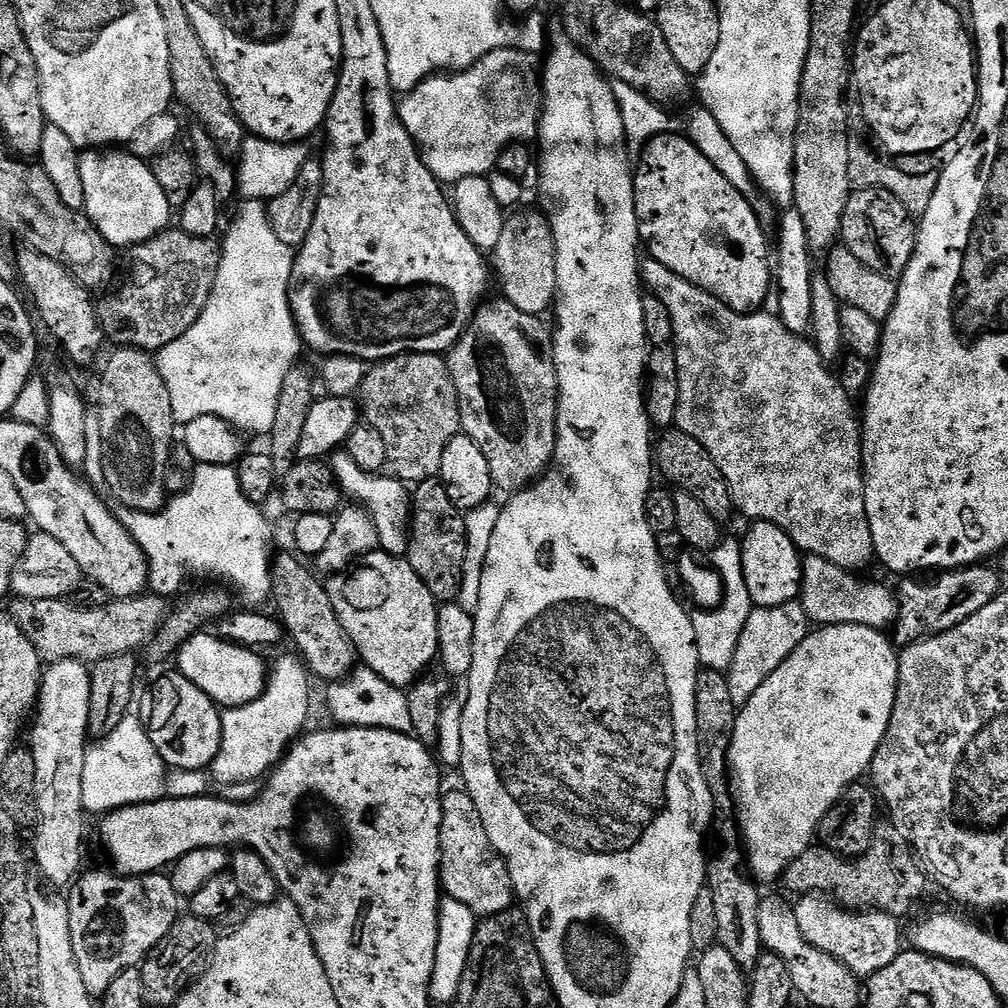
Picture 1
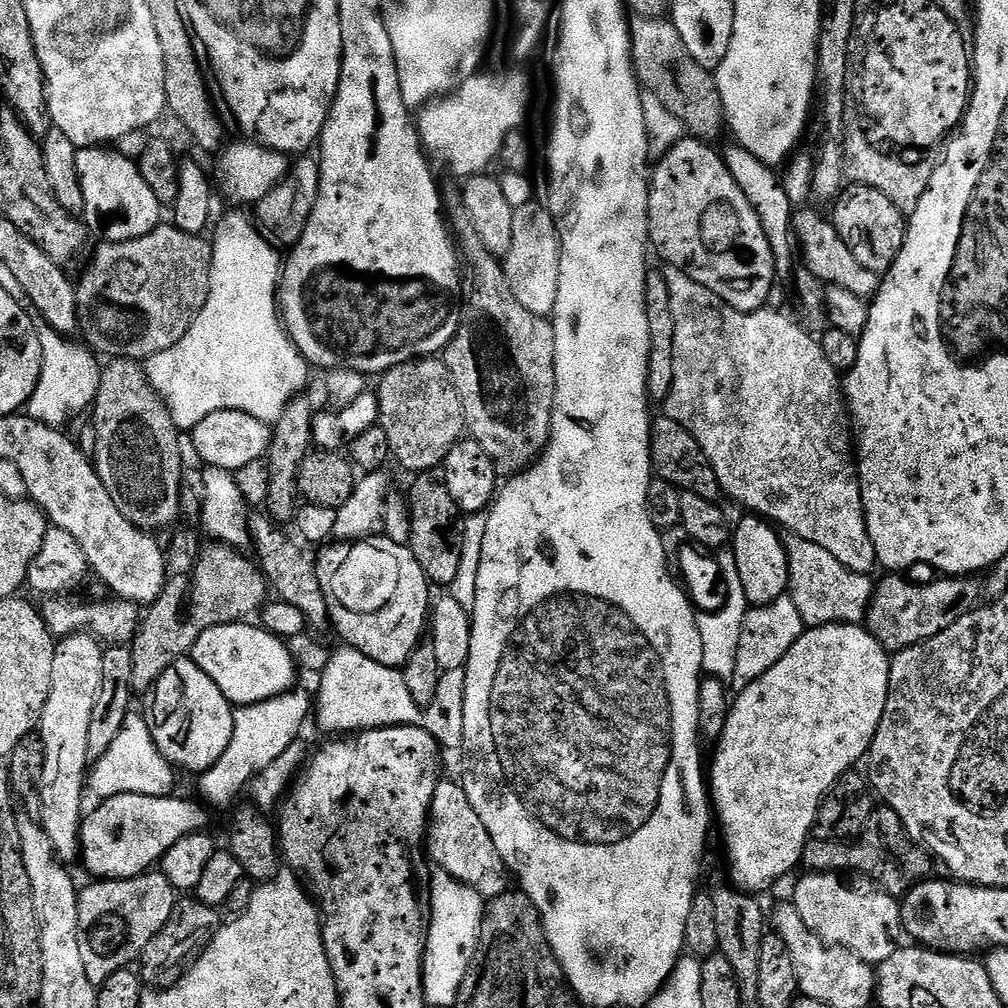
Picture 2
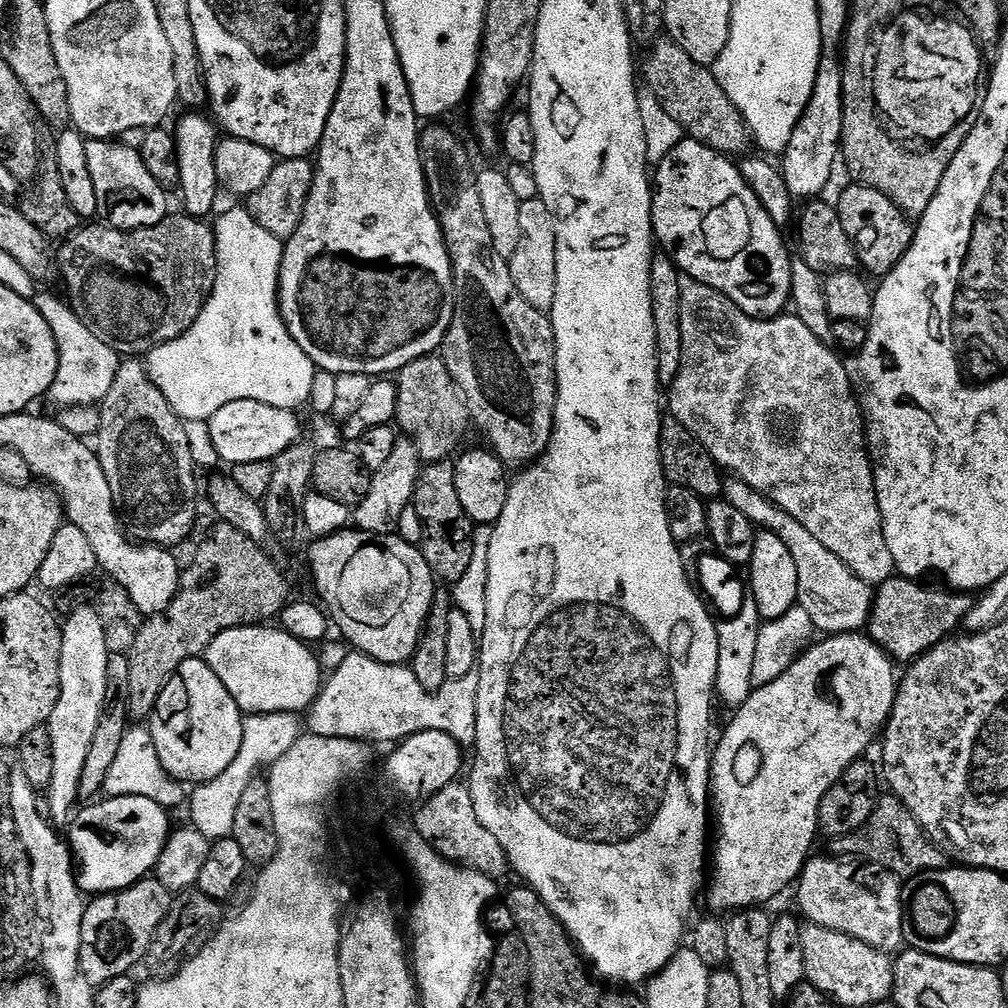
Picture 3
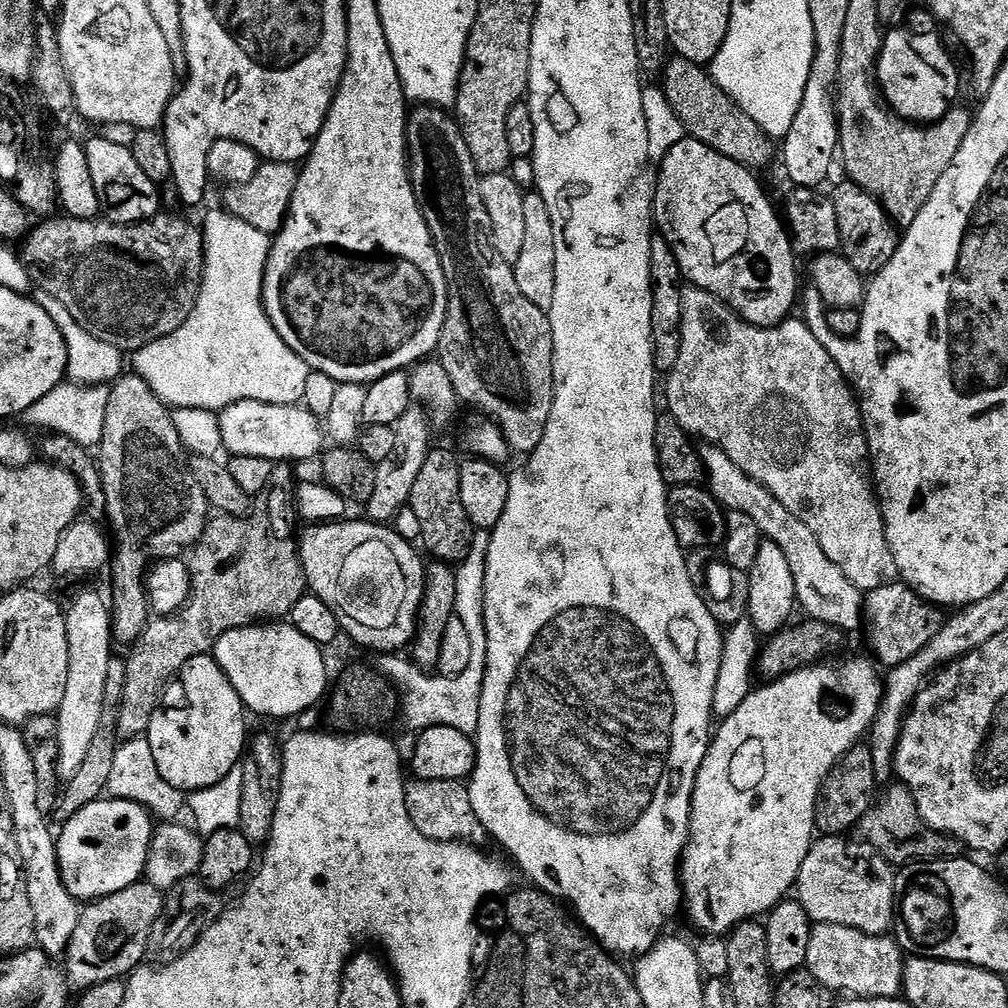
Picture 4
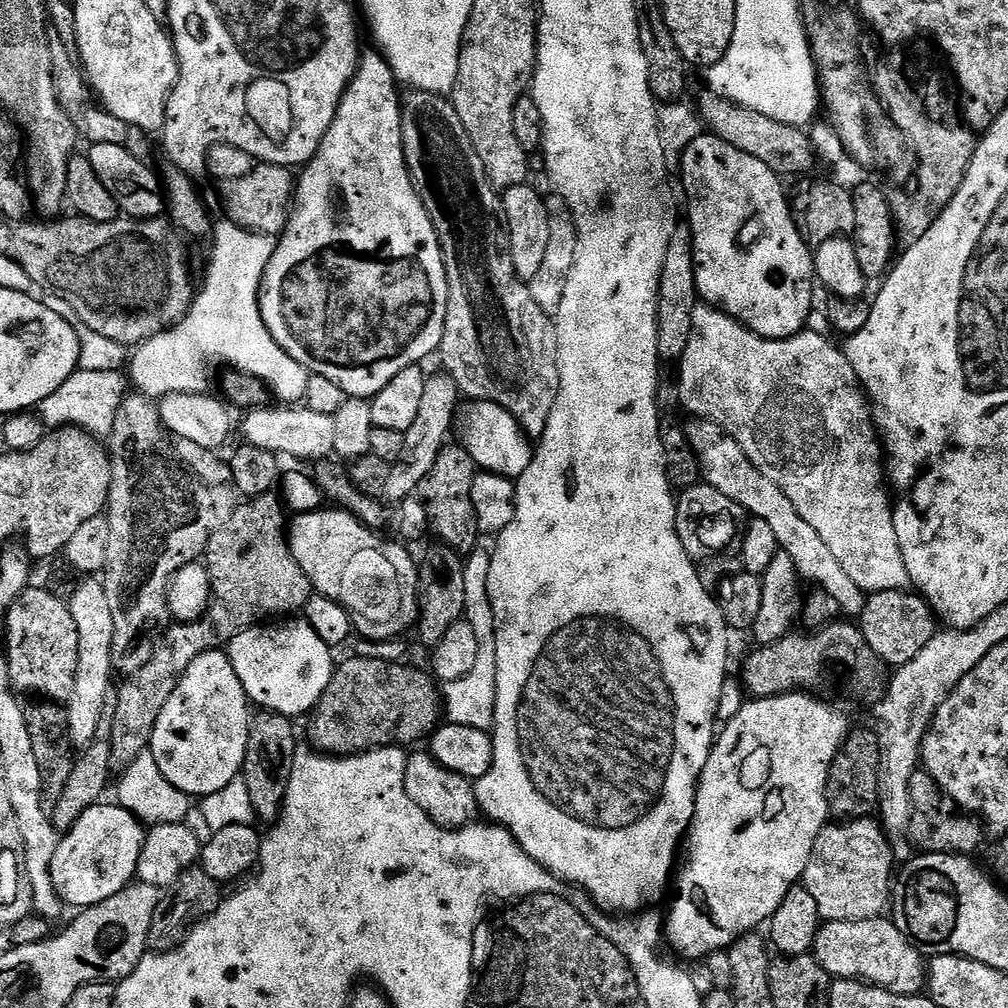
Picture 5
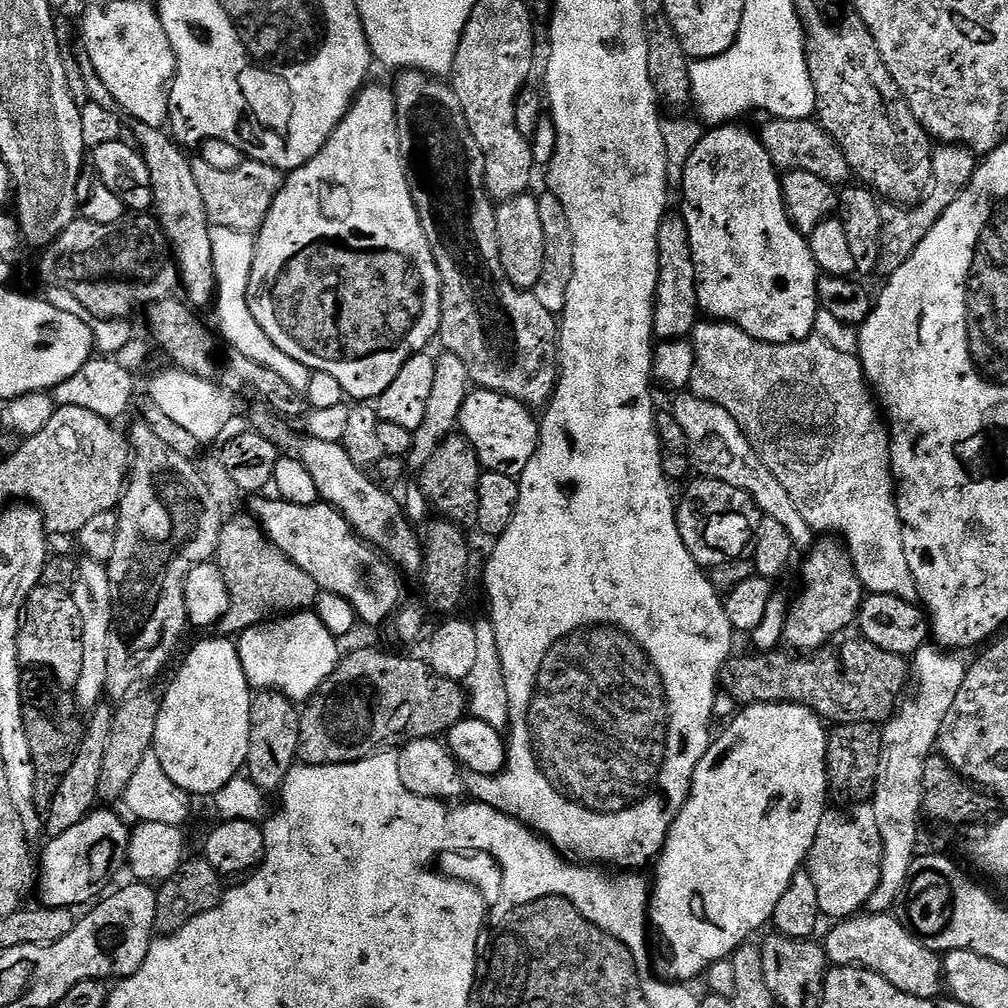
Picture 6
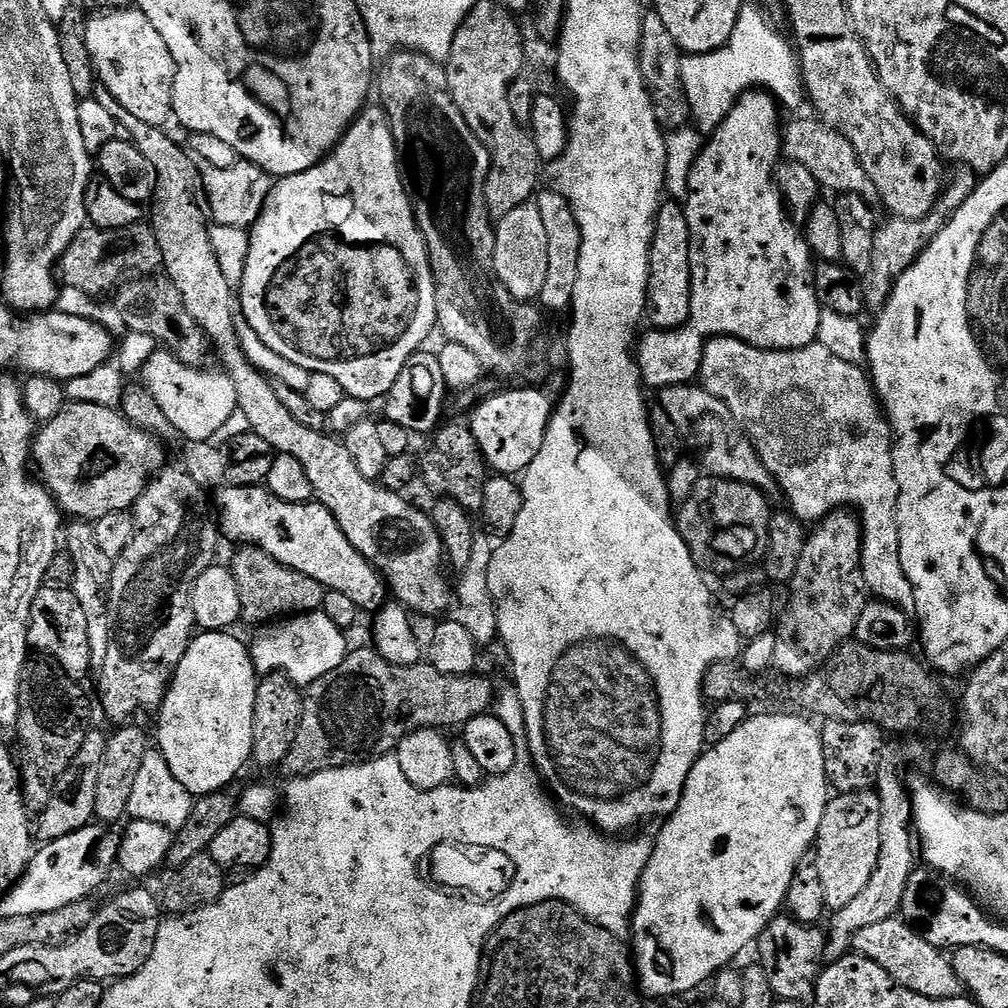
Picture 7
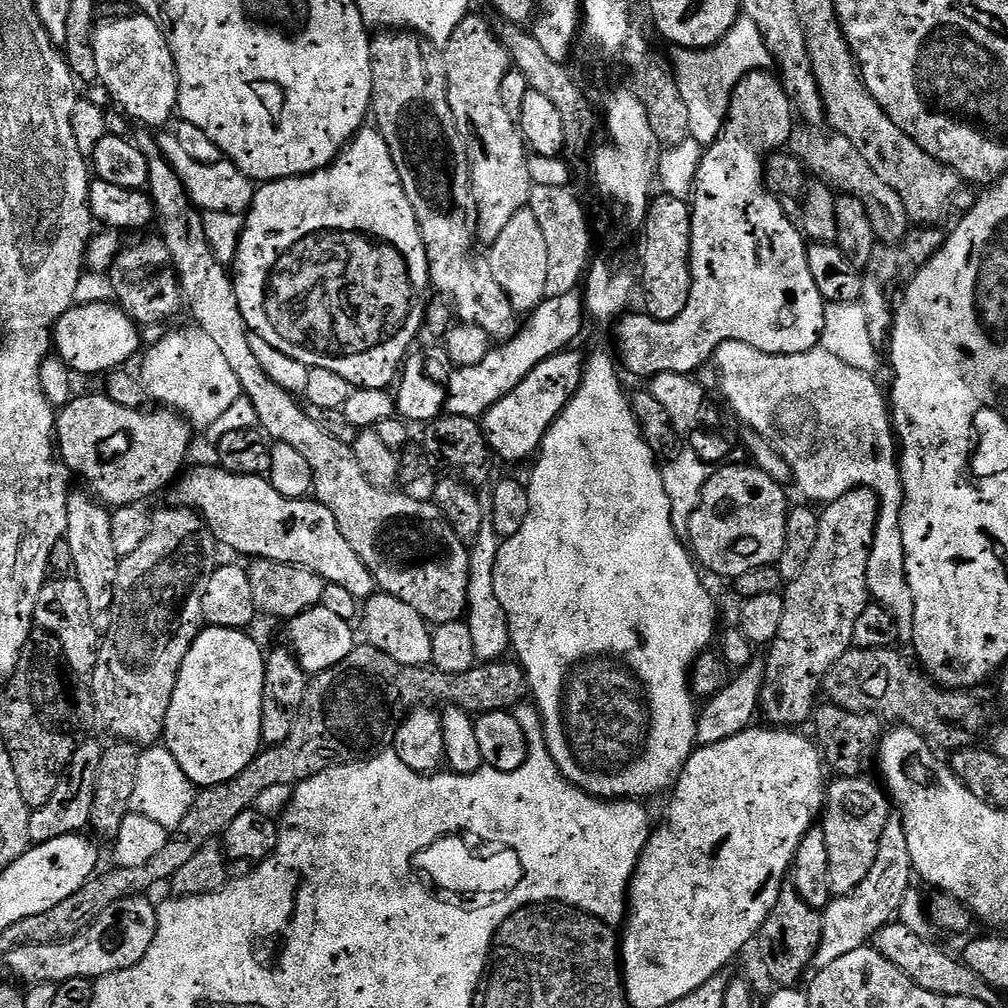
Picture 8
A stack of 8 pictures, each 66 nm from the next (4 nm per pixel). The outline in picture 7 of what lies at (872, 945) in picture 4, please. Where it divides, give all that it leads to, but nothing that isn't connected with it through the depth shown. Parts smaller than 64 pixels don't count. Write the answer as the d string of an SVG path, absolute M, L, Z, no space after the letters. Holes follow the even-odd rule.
M893 918L877 922L875 926L866 926L866 930L858 930L852 939L852 948L855 955L866 956L878 962L895 980L916 994L935 1000L965 995L964 982L956 973L949 953L926 942L926 938L919 936L916 929L903 919Z

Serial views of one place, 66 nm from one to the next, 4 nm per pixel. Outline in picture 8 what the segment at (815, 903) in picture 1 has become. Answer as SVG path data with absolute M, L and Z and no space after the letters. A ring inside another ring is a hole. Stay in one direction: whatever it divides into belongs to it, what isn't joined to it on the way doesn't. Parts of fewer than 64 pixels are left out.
M841 776L833 779L826 788L826 807L822 813L822 827L826 834L826 854L830 854L830 890L833 897L850 894L870 874L882 830L890 818L890 800L879 783L871 784L868 778Z

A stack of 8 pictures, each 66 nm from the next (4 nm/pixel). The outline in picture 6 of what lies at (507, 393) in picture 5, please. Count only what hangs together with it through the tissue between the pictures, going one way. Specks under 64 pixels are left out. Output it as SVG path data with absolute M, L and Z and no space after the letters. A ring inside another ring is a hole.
M404 70L394 83L394 126L398 130L398 142L400 143L400 163L406 174L406 182L410 198L416 204L416 214L418 222L424 228L424 239L430 242L432 247L432 258L440 271L440 330L438 340L441 340L443 351L454 354L466 362L469 381L476 388L485 388L491 392L497 392L503 396L514 398L518 402L529 406L547 405L551 401L553 392L556 391L558 379L558 320L552 315L550 310L546 310L538 298L531 291L516 288L508 281L506 270L502 266L500 257L500 243L498 242L498 222L496 221L497 205L491 196L488 195L487 188L484 187L484 155L474 142L474 138L468 129L466 118L462 114L462 106L458 98L452 93L451 87L443 79L430 76L427 72L415 70Z

